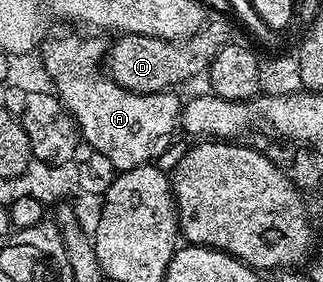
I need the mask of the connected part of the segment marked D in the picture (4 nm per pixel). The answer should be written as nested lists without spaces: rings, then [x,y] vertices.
[[[213,19],[206,20],[197,33],[192,33],[179,41],[168,41],[151,35],[143,35],[140,31],[129,31],[118,37],[121,38],[110,47],[109,58],[103,61],[103,65],[107,70],[109,80],[132,93],[164,93],[170,87],[177,87],[173,85],[183,84],[188,79],[189,73],[204,74],[209,64],[215,59],[215,55],[219,55],[219,51],[223,51],[223,47],[227,47],[234,40],[232,23],[213,21]]]

